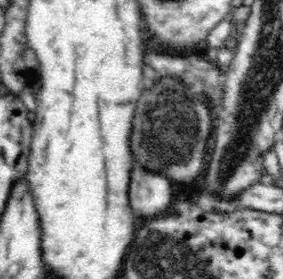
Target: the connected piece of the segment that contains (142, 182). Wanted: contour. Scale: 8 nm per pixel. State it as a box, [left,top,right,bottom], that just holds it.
[129,165,173,218]

